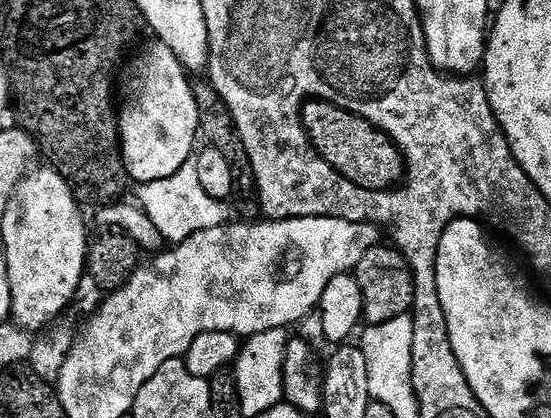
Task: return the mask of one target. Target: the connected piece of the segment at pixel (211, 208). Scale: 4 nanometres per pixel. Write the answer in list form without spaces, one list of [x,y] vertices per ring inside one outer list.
[[[193,159],[187,160],[173,176],[162,178],[161,181],[140,184],[137,190],[138,206],[154,223],[162,238],[171,245],[183,243],[193,233],[222,227],[231,217],[226,202],[209,197],[205,189],[200,187],[200,182],[197,181],[197,165]]]

